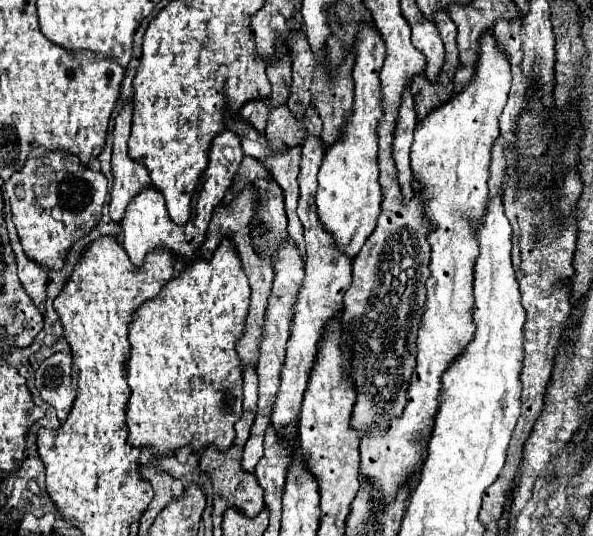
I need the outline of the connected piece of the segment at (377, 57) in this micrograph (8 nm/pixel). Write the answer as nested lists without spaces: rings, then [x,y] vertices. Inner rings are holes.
[[[360,24],[358,40],[356,40],[356,64],[354,64],[354,114],[346,120],[342,138],[326,152],[324,162],[318,172],[318,192],[316,192],[316,208],[318,208],[318,220],[326,232],[332,234],[334,244],[344,252],[350,260],[358,256],[362,244],[366,238],[374,232],[376,220],[380,216],[380,204],[382,204],[382,186],[378,182],[378,124],[384,114],[382,106],[382,84],[380,84],[380,68],[386,58],[386,48],[382,38],[378,36],[376,28],[370,24]]]

